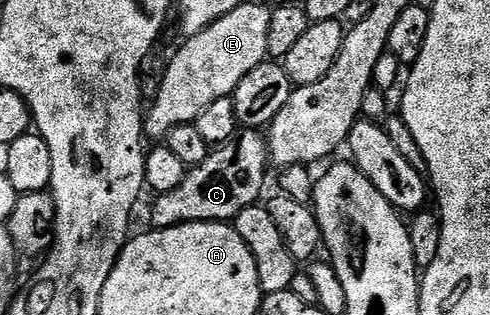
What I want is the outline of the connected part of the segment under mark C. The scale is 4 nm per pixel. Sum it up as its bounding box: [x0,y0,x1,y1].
[153,129,270,229]

